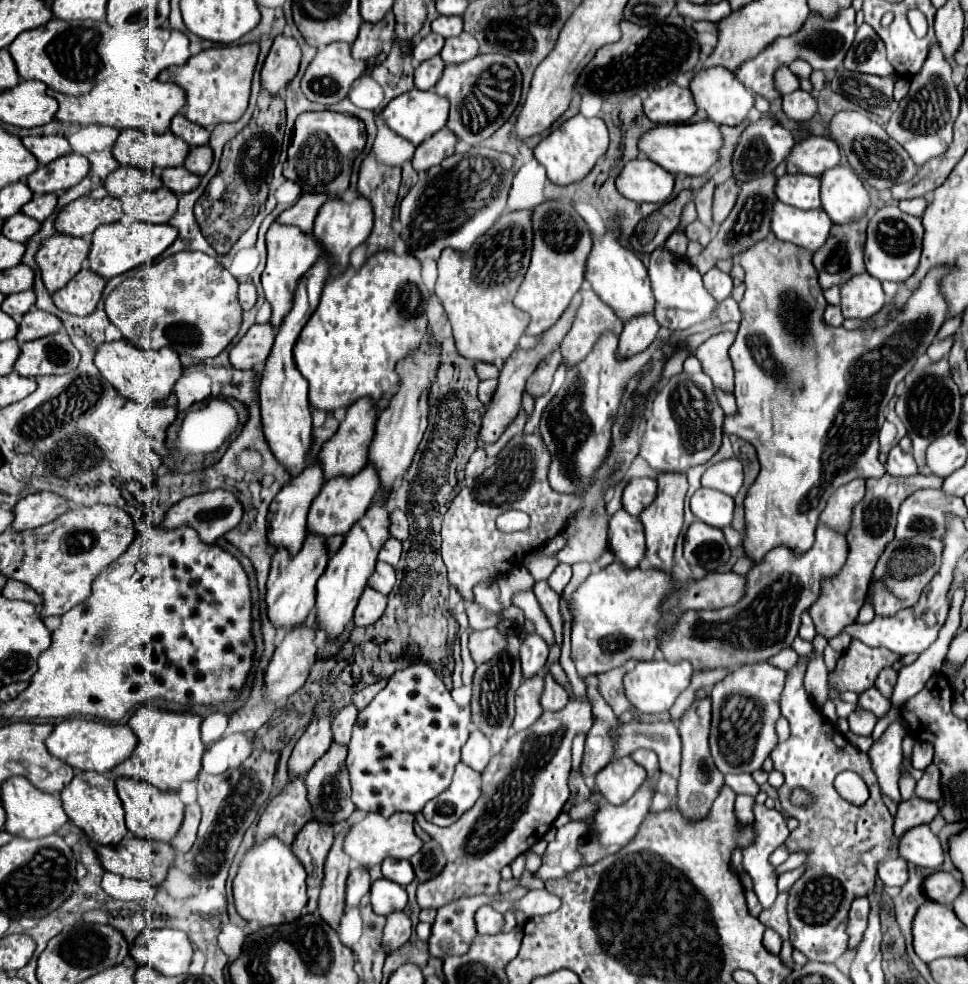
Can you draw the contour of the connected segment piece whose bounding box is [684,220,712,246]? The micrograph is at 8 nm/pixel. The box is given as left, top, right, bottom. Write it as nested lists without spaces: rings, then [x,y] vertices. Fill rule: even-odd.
[[[696,220],[696,222],[692,222],[690,226],[686,226],[686,236],[688,236],[688,240],[696,240],[696,242],[700,242],[702,246],[706,246],[708,242],[710,242],[710,238],[712,238],[712,234],[710,234],[710,230],[700,222],[700,220]]]

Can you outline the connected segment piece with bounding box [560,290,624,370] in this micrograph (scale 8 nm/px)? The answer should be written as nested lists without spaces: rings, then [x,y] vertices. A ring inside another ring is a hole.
[[[582,290],[580,296],[582,308],[574,320],[572,330],[560,344],[566,370],[578,366],[578,362],[582,362],[582,358],[590,354],[602,334],[612,332],[620,336],[620,330],[624,328],[614,310],[606,302],[602,302],[594,290]]]

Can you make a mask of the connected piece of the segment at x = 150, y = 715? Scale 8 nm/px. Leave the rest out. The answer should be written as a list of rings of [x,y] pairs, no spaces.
[[[144,704],[144,708],[138,708],[128,720],[128,726],[138,736],[138,746],[130,758],[116,766],[114,776],[136,778],[160,790],[178,790],[182,782],[194,780],[202,768],[204,742],[200,738],[200,724],[202,718],[198,714],[164,712],[154,704]]]

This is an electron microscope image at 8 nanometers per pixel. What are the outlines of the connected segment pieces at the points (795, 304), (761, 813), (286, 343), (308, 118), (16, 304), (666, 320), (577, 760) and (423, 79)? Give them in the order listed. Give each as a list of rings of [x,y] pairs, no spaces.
[[[768,236],[740,252],[738,260],[746,274],[746,292],[740,300],[742,322],[730,346],[730,360],[736,372],[734,394],[738,410],[724,418],[724,430],[752,442],[762,466],[744,500],[744,550],[754,562],[760,562],[774,546],[788,546],[796,552],[808,550],[814,544],[814,530],[826,500],[842,484],[854,478],[884,476],[884,464],[878,460],[878,426],[884,424],[884,412],[894,396],[896,382],[904,380],[916,358],[926,354],[926,348],[948,318],[948,302],[940,282],[952,268],[936,266],[928,270],[920,286],[900,308],[890,300],[878,314],[866,320],[866,328],[844,330],[828,326],[822,318],[828,302],[824,300],[808,250]]]
[[[754,804],[754,816],[756,816],[756,822],[754,822],[754,842],[742,850],[742,854],[744,854],[742,866],[744,866],[744,870],[752,878],[754,892],[756,892],[762,908],[770,908],[774,904],[776,896],[778,896],[778,886],[776,886],[778,874],[776,874],[776,868],[770,864],[770,854],[788,838],[790,830],[786,828],[784,816],[776,808],[770,810],[764,804]]]
[[[320,258],[316,262],[316,266],[312,266],[312,270],[308,270],[308,274],[304,274],[304,278],[300,280],[296,294],[294,294],[294,306],[292,306],[290,314],[284,318],[284,322],[276,334],[272,352],[266,360],[264,378],[260,382],[260,390],[258,390],[264,438],[272,450],[272,454],[276,456],[276,460],[290,474],[290,478],[296,478],[298,474],[302,474],[302,470],[310,464],[310,450],[312,450],[312,416],[310,416],[310,406],[308,406],[308,382],[302,378],[300,370],[294,364],[292,348],[294,348],[294,342],[296,342],[300,330],[304,328],[304,324],[308,322],[308,318],[312,316],[312,312],[318,306],[322,286],[324,286],[326,278],[330,276],[328,268],[330,268],[330,264],[324,262],[324,258]]]
[[[304,112],[294,126],[294,138],[288,148],[284,178],[300,184],[302,194],[338,196],[350,184],[352,164],[366,146],[364,122],[350,114],[340,112]]]
[[[26,290],[26,292],[20,292],[20,294],[6,296],[4,302],[2,302],[2,310],[18,322],[18,320],[30,310],[30,306],[32,306],[34,302],[36,302],[34,290]]]
[[[664,246],[656,248],[650,254],[650,266],[648,266],[650,282],[652,282],[652,292],[656,298],[656,308],[654,316],[660,326],[670,328],[670,330],[686,330],[698,322],[708,320],[714,310],[718,308],[718,302],[708,294],[708,290],[702,284],[702,274],[690,266],[682,258],[674,258],[664,250]]]
[[[578,734],[573,740],[571,770],[580,770],[579,768],[584,753],[585,738],[585,734]]]
[[[434,56],[422,64],[416,66],[414,70],[414,84],[418,90],[432,90],[434,84],[440,80],[442,72],[444,72],[444,62],[440,56]]]

